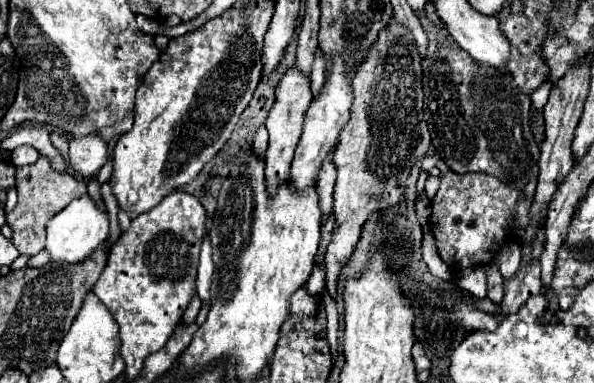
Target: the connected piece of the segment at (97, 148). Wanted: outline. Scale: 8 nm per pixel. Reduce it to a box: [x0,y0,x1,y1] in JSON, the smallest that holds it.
[70,134,106,178]

